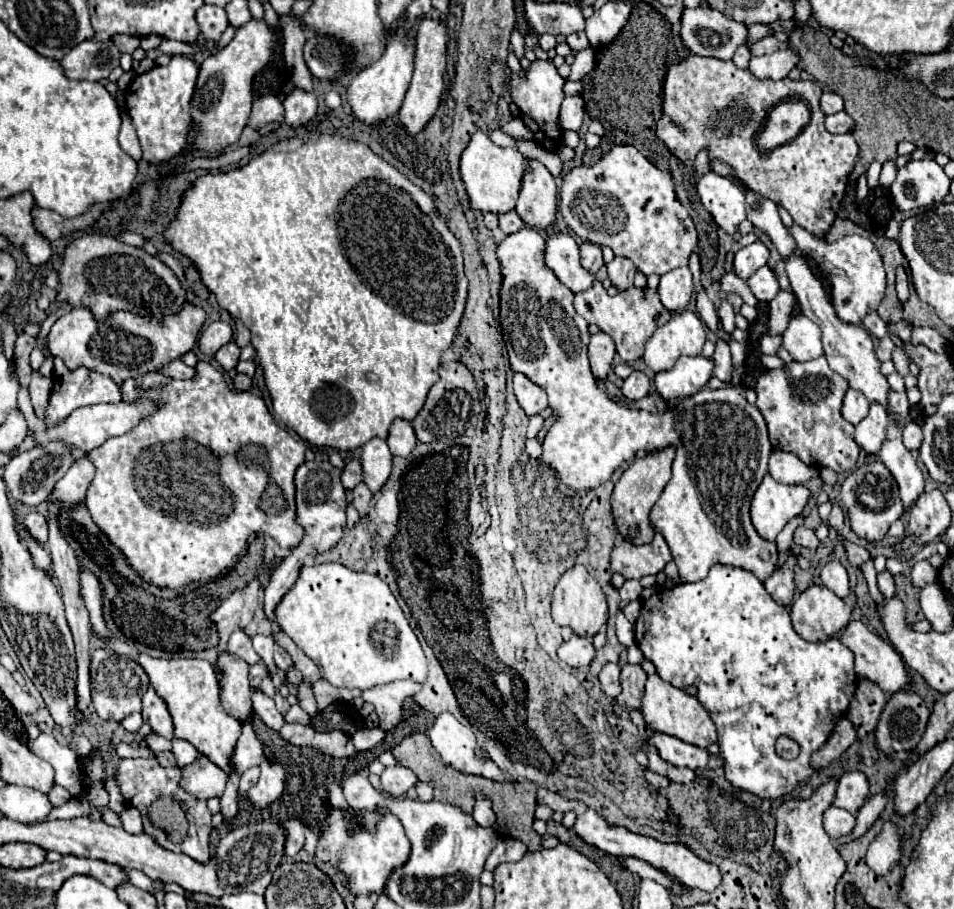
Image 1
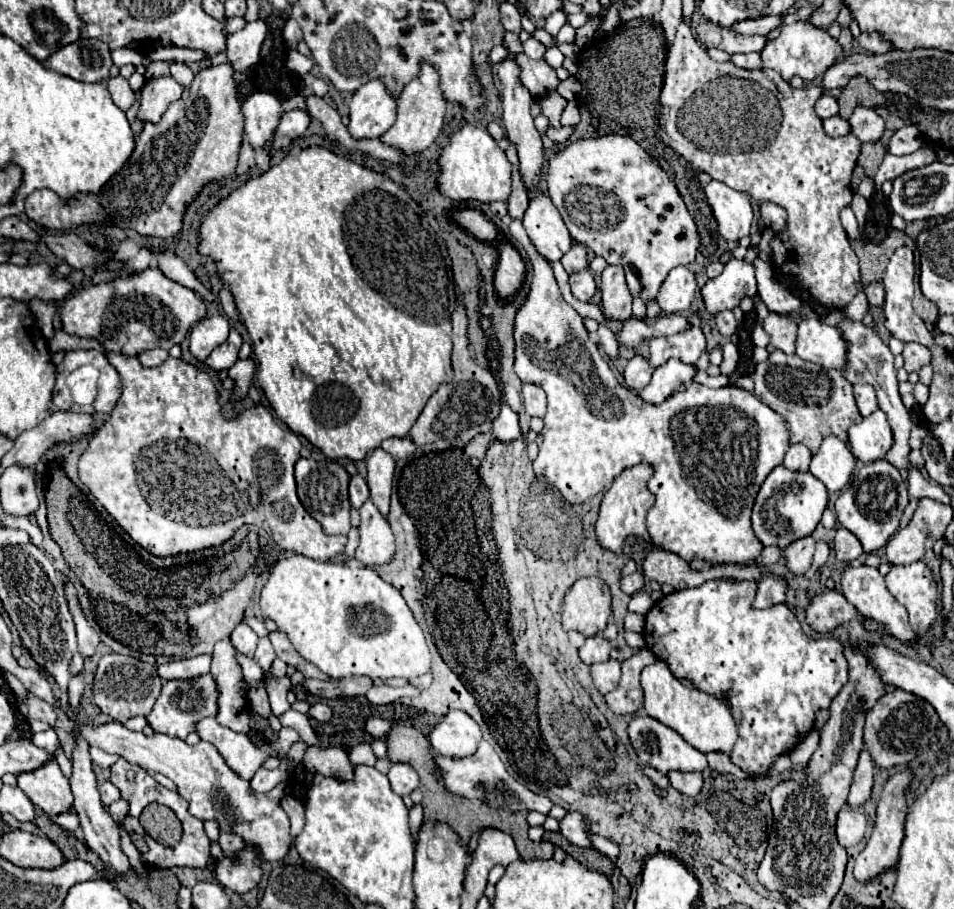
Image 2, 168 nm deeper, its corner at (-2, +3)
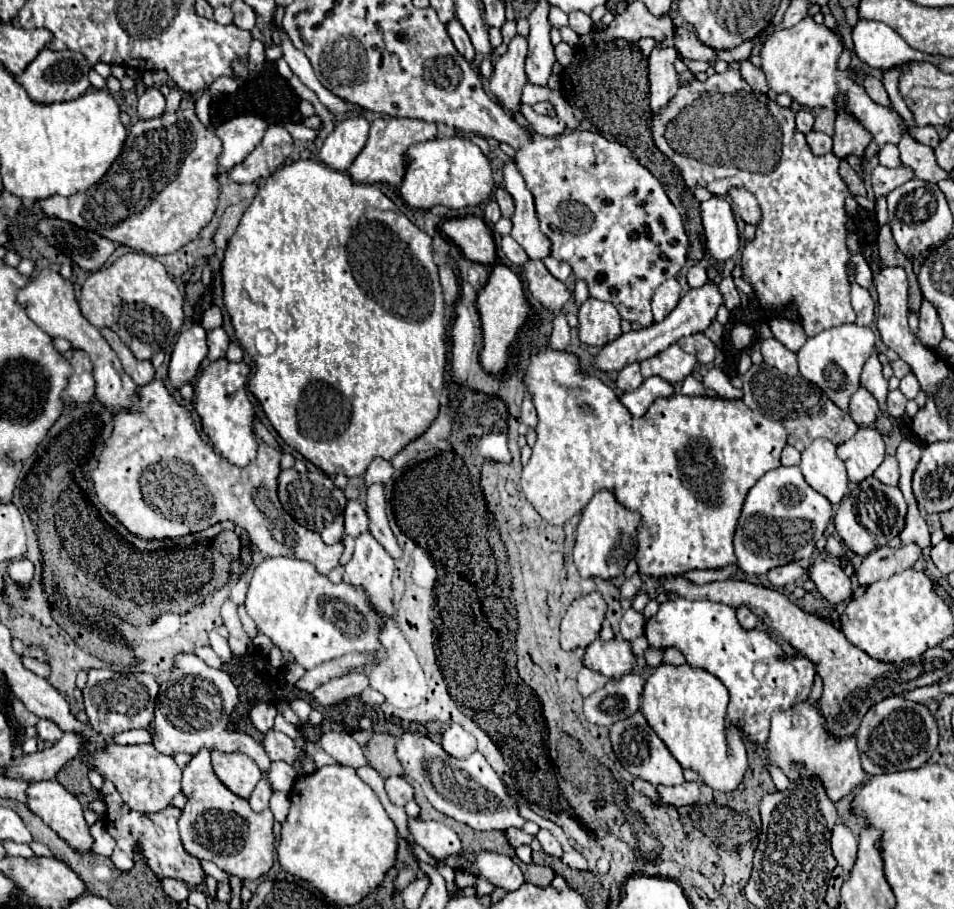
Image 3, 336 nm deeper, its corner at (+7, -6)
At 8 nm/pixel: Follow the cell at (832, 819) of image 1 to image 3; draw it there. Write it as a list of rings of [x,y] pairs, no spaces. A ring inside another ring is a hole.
[[[837,824],[833,828],[831,850],[833,850],[833,856],[835,856],[837,864],[845,872],[851,872],[851,868],[855,864],[855,858],[857,858],[857,836],[853,836],[853,832],[847,826]]]

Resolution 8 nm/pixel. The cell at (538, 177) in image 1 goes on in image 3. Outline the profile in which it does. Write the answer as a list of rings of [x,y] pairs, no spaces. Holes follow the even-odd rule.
[[[517,34],[509,42],[507,54],[503,54],[497,60],[493,76],[489,78],[489,88],[505,110],[519,110],[521,90],[527,84],[523,68],[525,56],[527,56],[527,38]]]

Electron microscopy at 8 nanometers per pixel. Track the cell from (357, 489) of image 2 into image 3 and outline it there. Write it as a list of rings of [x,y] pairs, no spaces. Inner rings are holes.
[[[349,500],[345,508],[345,534],[351,538],[357,538],[361,532],[367,532],[367,530],[369,530],[369,518],[365,508],[359,502]]]

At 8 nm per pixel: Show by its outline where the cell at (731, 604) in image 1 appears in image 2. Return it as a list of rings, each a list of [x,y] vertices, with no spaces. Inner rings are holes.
[[[712,579],[700,587],[674,591],[656,601],[646,613],[642,635],[646,647],[670,667],[674,677],[690,679],[696,689],[716,695],[730,705],[738,725],[738,741],[732,747],[730,761],[752,779],[762,779],[780,755],[788,755],[810,733],[816,713],[830,707],[834,695],[846,685],[848,663],[840,639],[822,637],[816,641],[808,637],[786,605],[754,609],[756,589],[758,581]]]

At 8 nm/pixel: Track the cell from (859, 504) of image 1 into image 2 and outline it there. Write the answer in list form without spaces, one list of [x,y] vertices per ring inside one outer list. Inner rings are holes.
[[[872,461],[862,465],[850,483],[850,487],[836,499],[836,517],[842,527],[852,531],[866,553],[872,553],[888,543],[888,539],[896,533],[900,515],[908,505],[908,489],[896,467],[888,461]]]

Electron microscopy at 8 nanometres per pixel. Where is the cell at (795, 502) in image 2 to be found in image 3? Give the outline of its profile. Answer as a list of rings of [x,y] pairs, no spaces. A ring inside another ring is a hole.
[[[779,466],[769,470],[749,490],[737,522],[733,548],[739,572],[761,576],[771,568],[809,558],[831,518],[833,510],[829,500],[805,482],[799,466]]]

